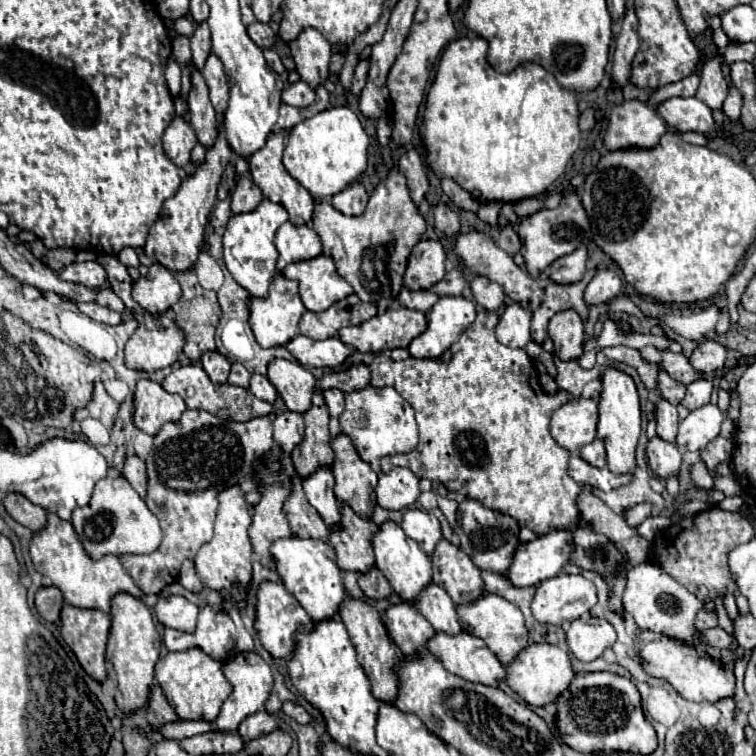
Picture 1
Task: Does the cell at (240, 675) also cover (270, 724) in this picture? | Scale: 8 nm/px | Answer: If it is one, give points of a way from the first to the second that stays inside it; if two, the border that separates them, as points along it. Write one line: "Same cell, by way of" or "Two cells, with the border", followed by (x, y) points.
Two cells, with the border (237, 732), (240, 723), (242, 723), (242, 721), (244, 721), (246, 717), (249, 717), (251, 714), (257, 713), (259, 710), (265, 710)

